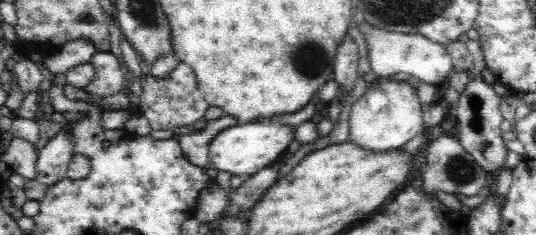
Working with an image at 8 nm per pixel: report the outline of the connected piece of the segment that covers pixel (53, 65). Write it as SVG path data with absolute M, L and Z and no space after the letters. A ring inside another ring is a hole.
M86 38L65 43L58 48L57 54L44 58L45 70L53 76L57 74L65 75L75 66L90 62L95 54L95 47Z

